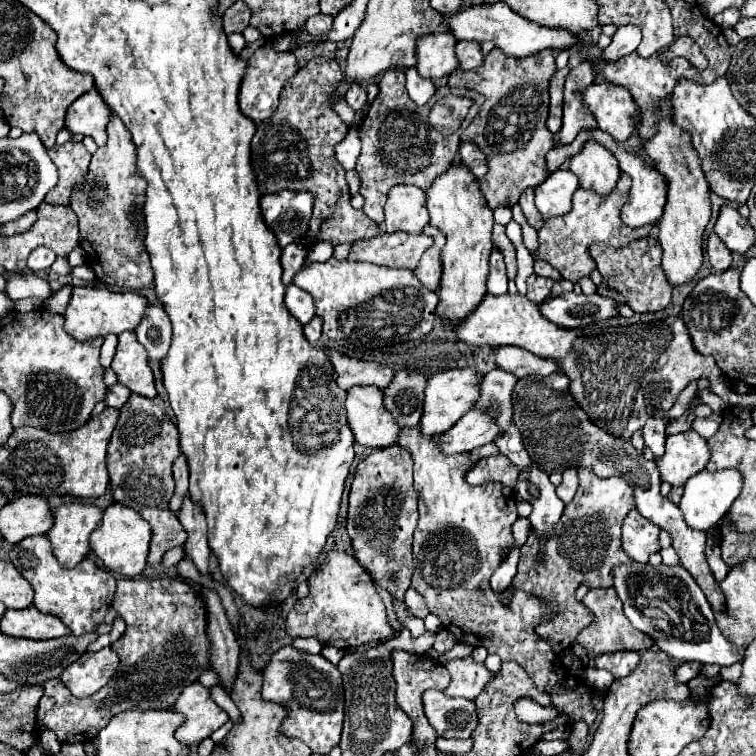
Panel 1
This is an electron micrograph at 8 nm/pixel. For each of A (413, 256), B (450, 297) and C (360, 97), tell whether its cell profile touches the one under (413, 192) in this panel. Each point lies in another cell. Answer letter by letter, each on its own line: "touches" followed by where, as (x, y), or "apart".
A: touches (405, 232)
B: touches (427, 208)
C: apart

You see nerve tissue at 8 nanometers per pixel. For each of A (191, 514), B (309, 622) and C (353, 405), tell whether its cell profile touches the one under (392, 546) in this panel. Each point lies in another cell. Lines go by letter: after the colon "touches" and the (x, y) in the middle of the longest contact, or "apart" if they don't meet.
A: apart
B: touches (361, 564)
C: touches (383, 447)

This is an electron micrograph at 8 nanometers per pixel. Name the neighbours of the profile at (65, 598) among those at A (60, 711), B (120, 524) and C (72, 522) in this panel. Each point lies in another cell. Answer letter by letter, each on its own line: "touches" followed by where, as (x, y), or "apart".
A: touches (114, 592)
B: touches (106, 568)
C: touches (56, 557)

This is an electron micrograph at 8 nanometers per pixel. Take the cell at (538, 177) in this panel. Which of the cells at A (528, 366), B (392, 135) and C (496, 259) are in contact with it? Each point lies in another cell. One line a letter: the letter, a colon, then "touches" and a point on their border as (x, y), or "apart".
A: apart
B: touches (478, 111)
C: apart

